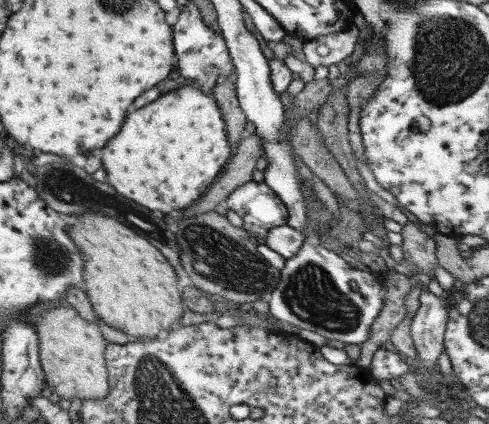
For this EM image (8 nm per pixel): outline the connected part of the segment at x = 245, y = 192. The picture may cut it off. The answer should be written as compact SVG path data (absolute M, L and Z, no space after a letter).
M250 181L224 199L226 209L234 210L244 221L244 230L253 233L257 243L266 244L266 235L273 226L288 221L288 208L281 198L264 182Z

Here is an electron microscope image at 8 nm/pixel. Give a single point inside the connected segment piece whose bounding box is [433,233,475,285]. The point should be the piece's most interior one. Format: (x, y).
(448, 255)

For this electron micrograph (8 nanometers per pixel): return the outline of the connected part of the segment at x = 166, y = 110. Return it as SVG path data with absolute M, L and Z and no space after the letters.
M192 86L164 94L158 100L128 114L120 134L116 134L102 148L102 164L106 168L108 184L114 186L118 194L134 200L136 204L142 204L148 210L160 210L164 214L182 210L200 198L200 194L206 192L206 188L216 180L218 172L226 164L226 158L230 158L230 144L226 142L220 110L216 102L210 100L210 96Z

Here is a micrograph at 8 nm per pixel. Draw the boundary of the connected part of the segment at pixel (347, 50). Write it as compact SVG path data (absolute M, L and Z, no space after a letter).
M352 26L349 31L329 34L304 42L305 62L312 66L330 66L338 64L354 53L359 28Z

